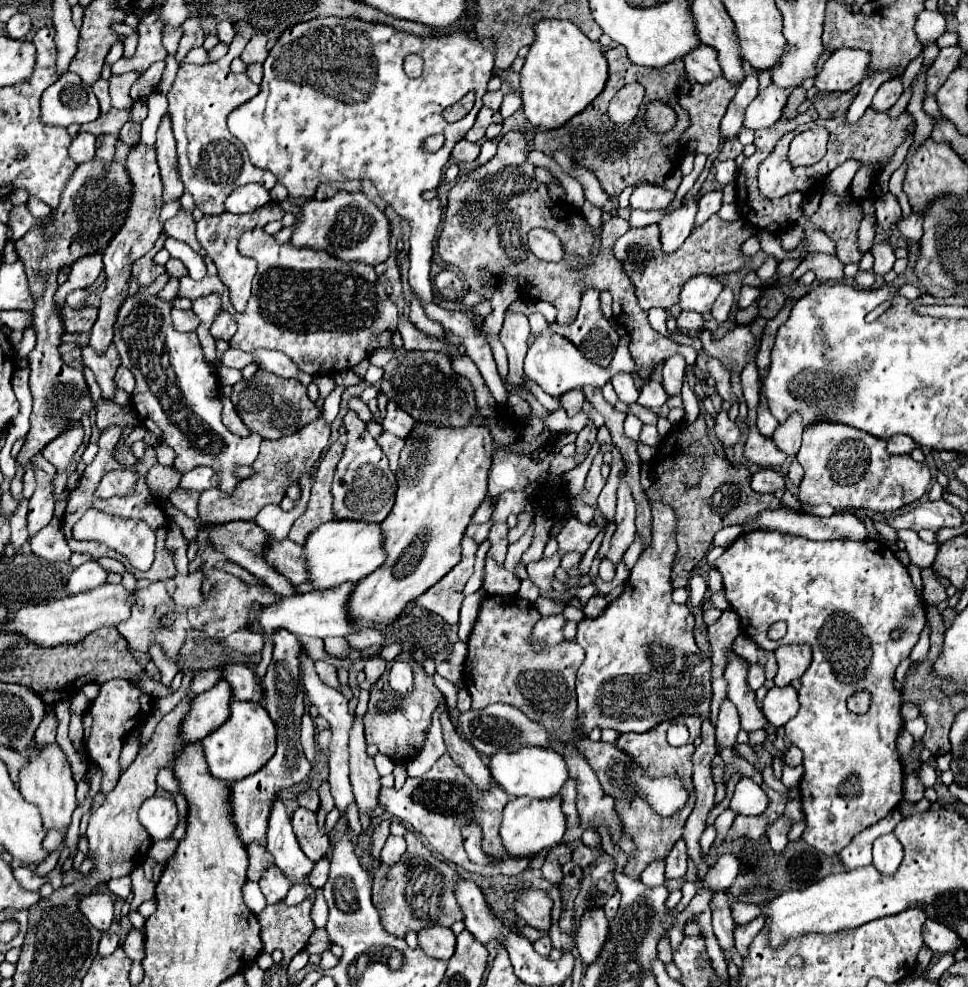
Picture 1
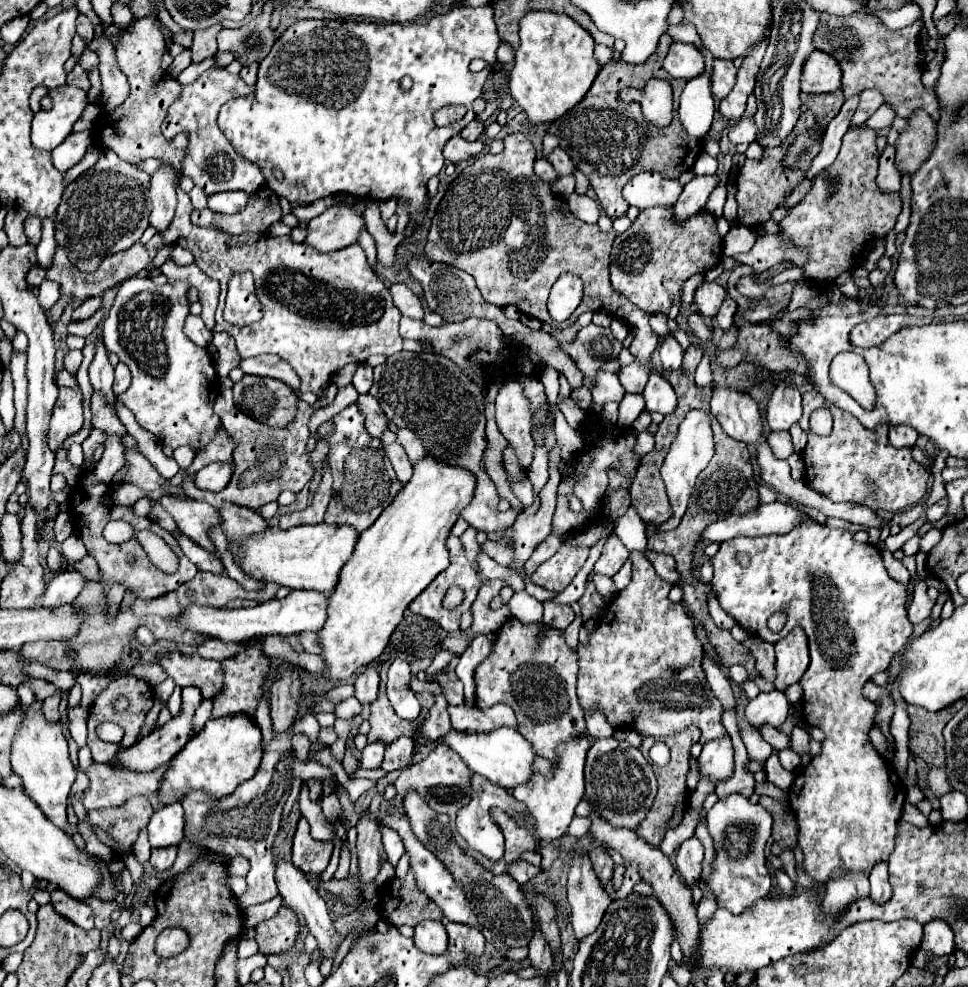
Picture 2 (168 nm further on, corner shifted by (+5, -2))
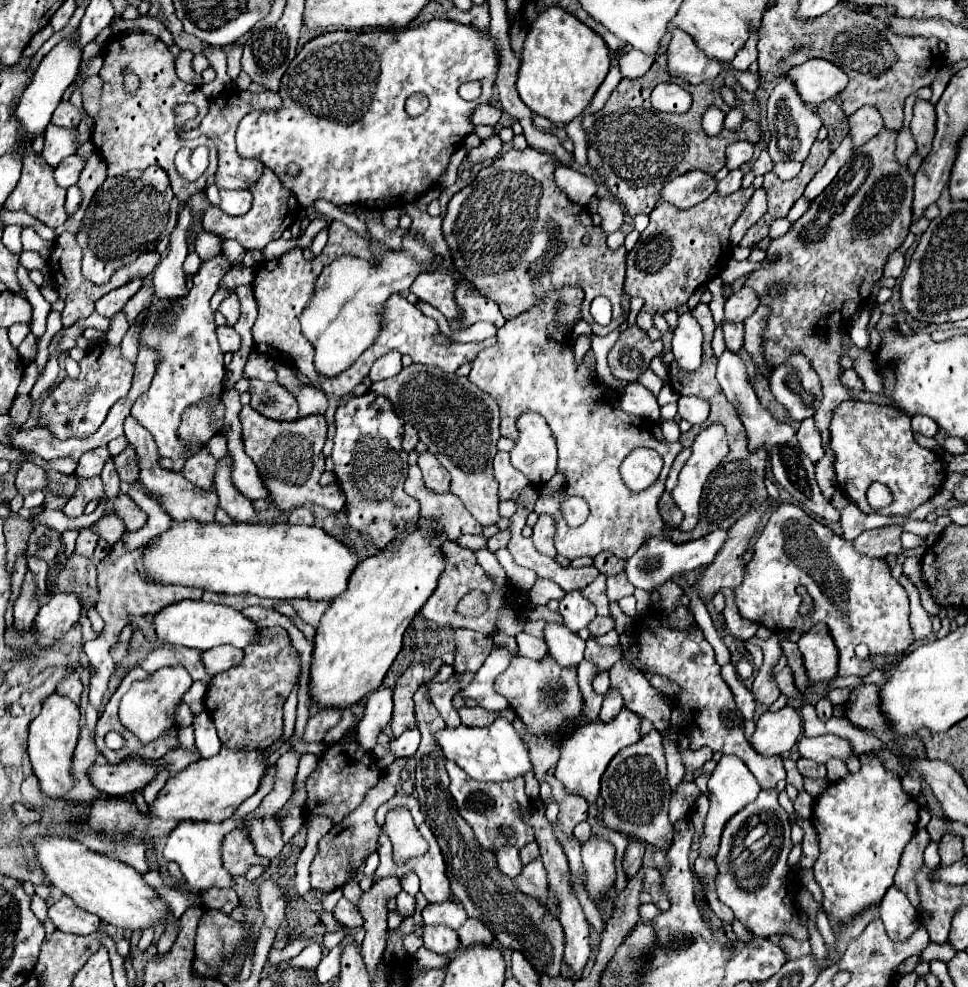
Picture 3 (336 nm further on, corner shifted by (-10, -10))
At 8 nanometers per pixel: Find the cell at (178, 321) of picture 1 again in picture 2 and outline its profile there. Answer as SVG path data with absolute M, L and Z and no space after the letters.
M188 316L188 320L186 320L186 326L184 326L184 334L186 336L190 336L190 340L194 342L194 344L198 344L198 346L208 346L210 342L212 342L212 330L208 330L206 328L206 324L202 322L202 318L200 316Z

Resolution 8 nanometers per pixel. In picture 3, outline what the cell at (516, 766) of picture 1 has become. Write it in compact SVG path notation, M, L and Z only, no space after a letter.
M495 720L487 728L467 728L467 726L459 726L455 730L445 728L437 736L437 744L441 746L445 758L457 762L471 778L481 782L515 780L517 776L525 776L533 768L529 760L527 742L507 720Z

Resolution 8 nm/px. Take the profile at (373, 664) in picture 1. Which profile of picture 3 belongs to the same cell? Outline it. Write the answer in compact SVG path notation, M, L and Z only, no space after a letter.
M377 688L369 694L365 702L363 718L357 726L357 742L365 750L373 750L377 734L389 724L393 712L393 690L391 688Z

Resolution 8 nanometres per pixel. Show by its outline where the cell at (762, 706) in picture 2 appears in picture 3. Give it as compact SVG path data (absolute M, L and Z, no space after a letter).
M785 706L777 712L765 712L757 720L757 730L749 742L763 756L783 754L799 740L801 724L801 714L793 706Z

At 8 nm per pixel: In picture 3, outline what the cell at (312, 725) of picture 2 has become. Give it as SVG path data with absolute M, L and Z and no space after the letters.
M273 764L273 766L267 770L265 780L261 782L261 786L259 786L259 790L255 792L255 796L251 796L247 802L243 802L231 820L225 820L223 824L211 824L211 822L181 822L181 824L167 836L167 844L165 844L165 850L163 850L163 858L165 858L165 860L173 860L173 862L179 864L179 868L181 868L181 872L183 872L183 876L185 876L185 882L187 882L187 886L185 886L187 892L199 894L199 892L205 892L205 890L217 886L217 888L231 888L231 890L235 890L235 892L241 894L241 886L231 878L231 874L229 874L229 872L223 868L223 864L221 864L221 840L223 840L223 836L225 836L227 832L231 832L231 830L235 828L235 824L237 824L239 818L243 818L243 816L247 816L249 812L253 812L253 810L261 804L261 800L273 790L275 772L277 772L277 766Z

